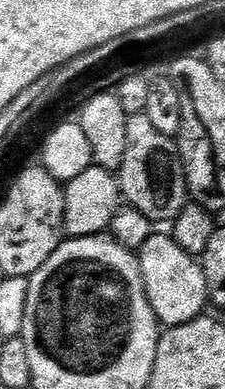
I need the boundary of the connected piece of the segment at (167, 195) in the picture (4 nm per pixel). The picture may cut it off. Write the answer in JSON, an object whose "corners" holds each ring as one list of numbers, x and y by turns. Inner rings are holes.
{"corners":[[147,116,128,117,125,163,117,174,121,197,130,208,141,211,152,223,174,222,189,203,187,176,176,138,166,137,150,123]]}

